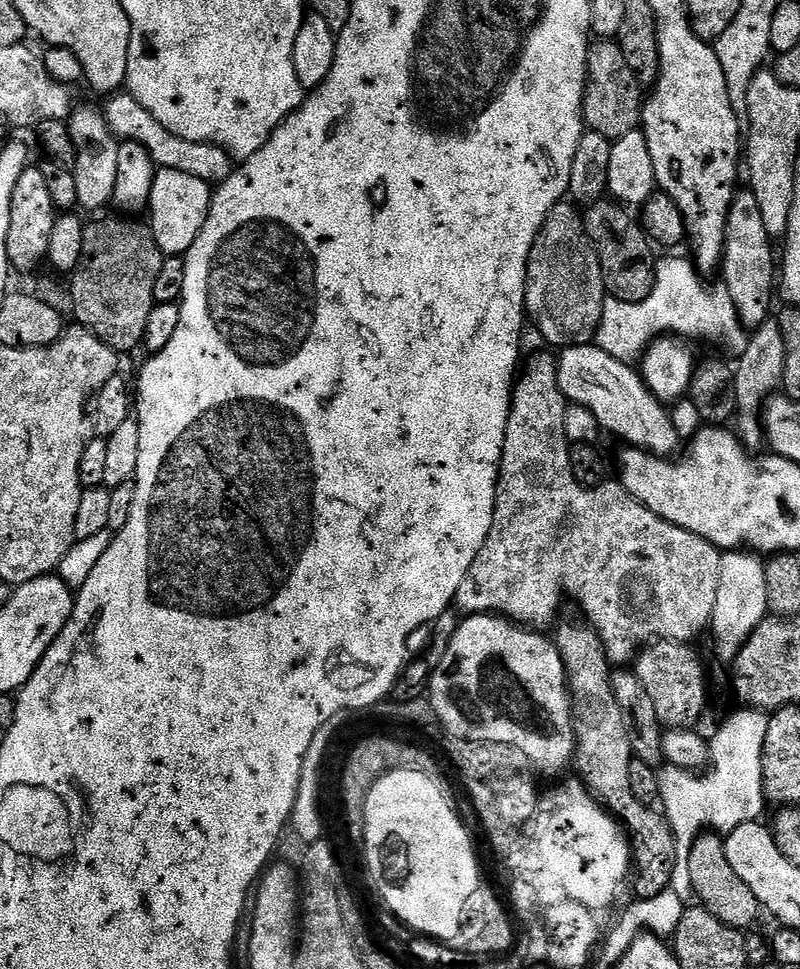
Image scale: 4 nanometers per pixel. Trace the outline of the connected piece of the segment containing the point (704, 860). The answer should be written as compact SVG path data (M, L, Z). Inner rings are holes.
M702 834L692 844L690 858L688 859L687 883L692 883L699 903L709 912L714 914L726 926L749 930L756 924L756 919L762 916L762 909L758 898L754 898L754 890L734 874L730 862L726 858L724 840L716 834Z

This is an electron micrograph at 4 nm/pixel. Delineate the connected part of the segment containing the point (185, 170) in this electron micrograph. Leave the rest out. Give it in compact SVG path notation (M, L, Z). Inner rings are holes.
M116 94L105 108L102 115L112 135L121 141L133 140L141 144L150 154L153 164L157 169L169 168L170 170L182 170L182 174L194 174L194 178L202 178L209 182L225 180L234 170L234 161L228 153L213 144L199 144L190 142L186 138L178 138L158 122L152 114L137 102L134 97L127 94Z

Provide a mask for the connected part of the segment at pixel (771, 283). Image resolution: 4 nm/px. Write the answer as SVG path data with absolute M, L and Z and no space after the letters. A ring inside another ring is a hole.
M750 190L737 191L732 198L726 218L722 284L734 302L738 318L749 330L761 328L770 318L771 312L768 311L772 308L772 291L775 293L778 288L778 252L777 249L776 252L772 249L772 244L774 238L766 234L758 198L754 198Z

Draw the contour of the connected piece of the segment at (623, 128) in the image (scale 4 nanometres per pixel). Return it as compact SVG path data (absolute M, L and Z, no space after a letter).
M597 39L588 49L587 79L584 82L584 123L587 131L619 142L623 136L641 127L643 111L642 85L634 78L634 70L626 66L620 45L612 40Z

